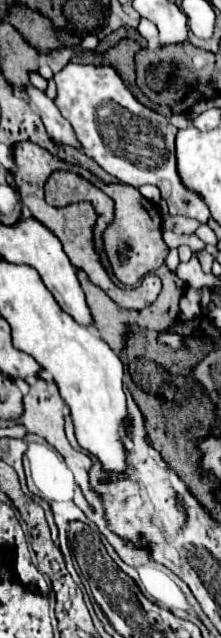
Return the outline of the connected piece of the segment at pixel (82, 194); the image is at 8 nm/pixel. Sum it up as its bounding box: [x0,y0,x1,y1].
[45,171,113,233]

